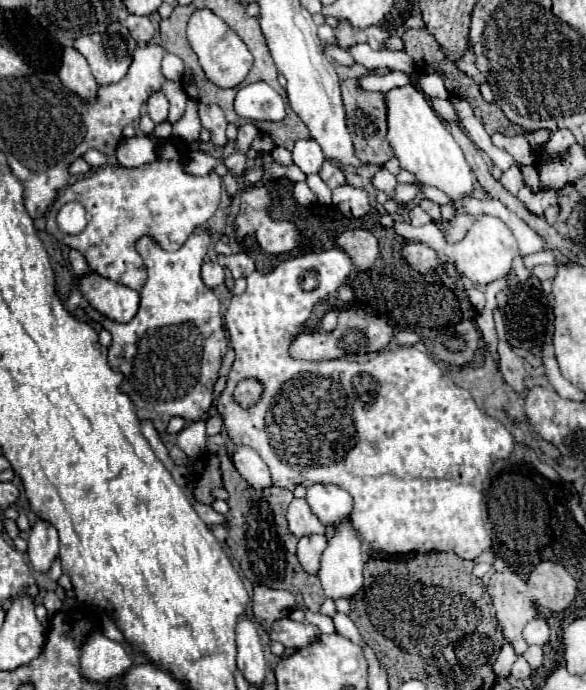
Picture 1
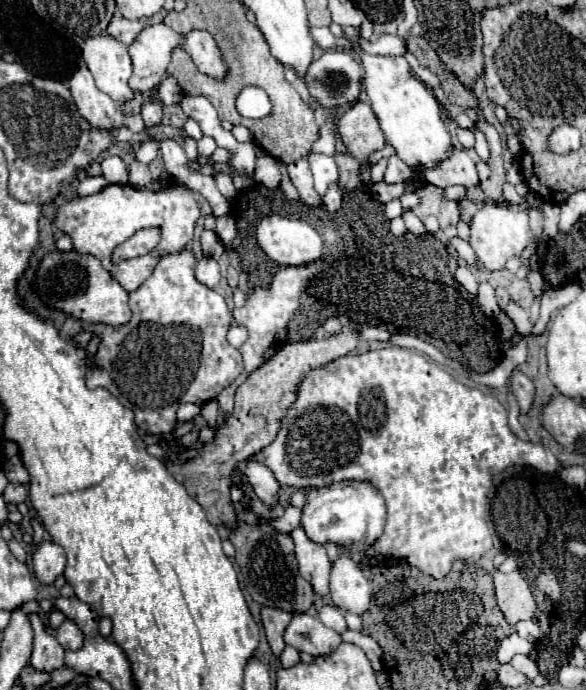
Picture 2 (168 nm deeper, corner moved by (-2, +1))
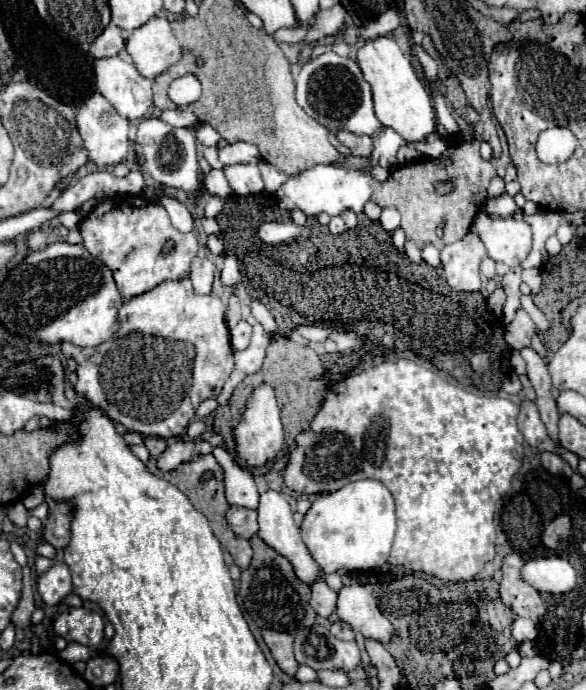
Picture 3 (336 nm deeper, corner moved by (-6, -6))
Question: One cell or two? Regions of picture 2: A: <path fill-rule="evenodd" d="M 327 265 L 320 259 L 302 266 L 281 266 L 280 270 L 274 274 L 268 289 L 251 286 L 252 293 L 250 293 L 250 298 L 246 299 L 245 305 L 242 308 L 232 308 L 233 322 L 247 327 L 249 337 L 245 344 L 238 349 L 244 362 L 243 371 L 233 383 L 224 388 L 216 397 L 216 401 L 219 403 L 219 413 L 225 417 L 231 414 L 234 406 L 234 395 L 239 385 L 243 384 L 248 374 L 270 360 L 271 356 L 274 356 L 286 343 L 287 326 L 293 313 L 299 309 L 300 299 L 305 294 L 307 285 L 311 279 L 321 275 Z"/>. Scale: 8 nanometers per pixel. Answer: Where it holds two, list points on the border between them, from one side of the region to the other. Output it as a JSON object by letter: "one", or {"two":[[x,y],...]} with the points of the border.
{"A":"one"}

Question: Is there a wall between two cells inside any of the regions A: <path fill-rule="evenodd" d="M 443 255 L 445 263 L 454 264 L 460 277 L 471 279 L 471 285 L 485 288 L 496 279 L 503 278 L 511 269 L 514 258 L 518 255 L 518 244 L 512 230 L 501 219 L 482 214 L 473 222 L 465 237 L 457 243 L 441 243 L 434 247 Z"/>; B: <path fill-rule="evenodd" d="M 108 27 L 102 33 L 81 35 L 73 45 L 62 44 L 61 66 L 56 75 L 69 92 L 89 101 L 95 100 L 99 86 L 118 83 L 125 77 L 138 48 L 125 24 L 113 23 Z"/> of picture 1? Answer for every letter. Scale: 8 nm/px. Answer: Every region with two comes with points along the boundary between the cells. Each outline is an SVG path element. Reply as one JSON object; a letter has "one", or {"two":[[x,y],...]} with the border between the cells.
{"A":"one","B":{"two":[[74,45],[74,48],[88,64],[92,77],[100,85]]}}

